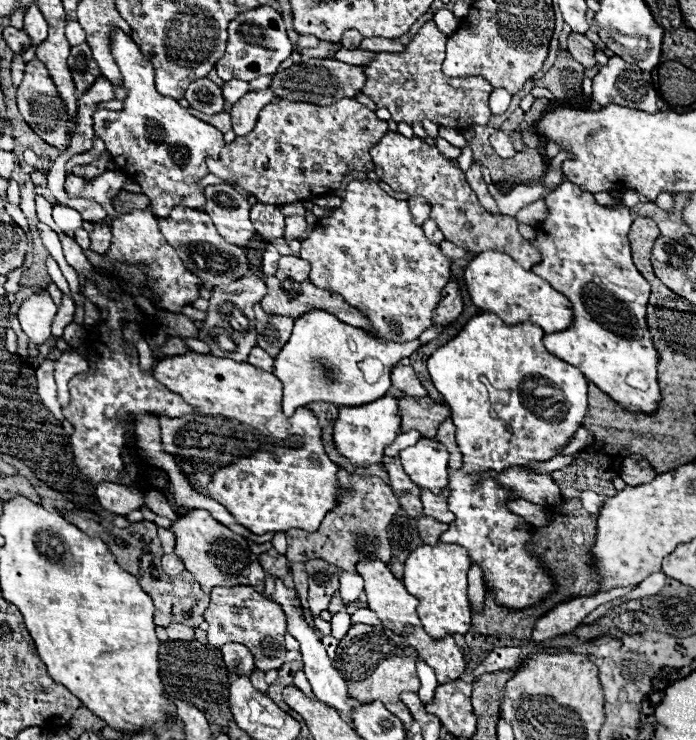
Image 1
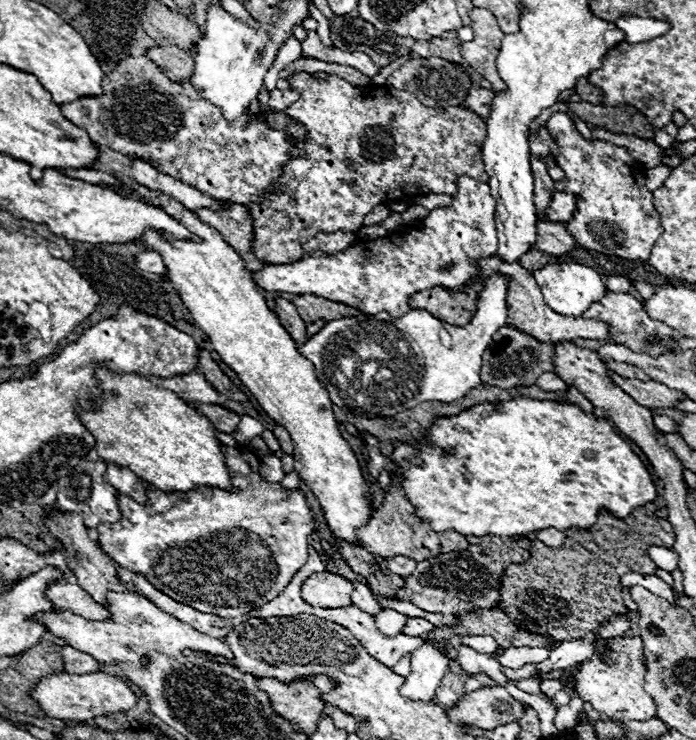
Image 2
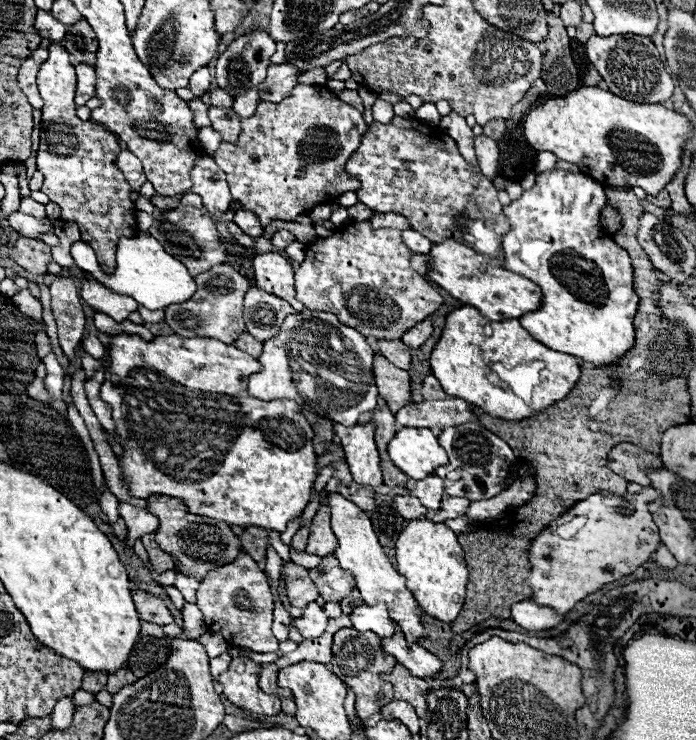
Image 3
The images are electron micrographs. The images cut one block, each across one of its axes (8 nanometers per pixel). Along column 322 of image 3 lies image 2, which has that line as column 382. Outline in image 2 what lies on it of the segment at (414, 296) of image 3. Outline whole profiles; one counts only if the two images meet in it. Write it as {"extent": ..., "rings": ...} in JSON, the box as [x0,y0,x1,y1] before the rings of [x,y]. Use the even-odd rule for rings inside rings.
{"extent":[254,176,498,318],"rings":[[[468,176],[456,178],[458,192],[452,196],[452,204],[444,208],[432,210],[418,228],[422,230],[404,230],[398,234],[390,234],[386,238],[378,238],[372,242],[356,242],[350,248],[330,254],[330,256],[306,256],[292,264],[270,264],[262,272],[254,274],[254,282],[266,290],[272,292],[292,292],[292,294],[314,294],[322,296],[332,302],[340,302],[346,306],[352,306],[364,314],[378,314],[388,312],[394,318],[404,316],[410,312],[410,296],[428,290],[434,286],[442,286],[450,292],[460,292],[466,286],[472,284],[472,280],[478,276],[478,258],[488,258],[496,254],[498,238],[496,238],[496,222],[494,222],[494,198],[490,196],[490,186],[486,182],[478,182]]]}

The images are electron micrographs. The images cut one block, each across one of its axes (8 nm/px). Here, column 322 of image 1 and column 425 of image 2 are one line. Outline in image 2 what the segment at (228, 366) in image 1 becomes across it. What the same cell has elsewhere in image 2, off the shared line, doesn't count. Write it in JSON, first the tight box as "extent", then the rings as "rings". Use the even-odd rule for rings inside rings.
{"extent":[392,398,656,536],"rings":[[[514,398],[510,402],[482,402],[478,406],[472,406],[470,410],[464,410],[456,416],[450,418],[438,418],[432,428],[430,428],[430,438],[434,442],[434,446],[426,446],[426,448],[414,448],[410,444],[396,444],[394,452],[392,452],[392,462],[396,464],[396,468],[400,468],[406,476],[406,480],[402,482],[402,486],[406,488],[406,496],[408,500],[414,504],[414,508],[418,508],[420,516],[426,516],[426,520],[430,520],[432,528],[436,532],[444,532],[446,528],[454,528],[456,532],[462,532],[462,536],[486,536],[486,534],[494,534],[494,536],[526,536],[530,532],[538,532],[544,528],[556,528],[556,530],[568,530],[568,528],[578,528],[578,530],[588,530],[594,526],[598,514],[602,510],[610,512],[614,518],[624,520],[626,516],[630,516],[630,512],[638,506],[644,506],[648,502],[656,500],[656,486],[646,470],[646,466],[642,464],[642,460],[632,452],[632,448],[628,446],[628,442],[624,442],[614,428],[604,420],[604,418],[596,418],[594,414],[584,412],[580,406],[576,404],[568,404],[568,402],[550,402],[550,400],[534,400],[534,398]],[[452,448],[454,454],[450,458],[442,458],[442,450]]]}

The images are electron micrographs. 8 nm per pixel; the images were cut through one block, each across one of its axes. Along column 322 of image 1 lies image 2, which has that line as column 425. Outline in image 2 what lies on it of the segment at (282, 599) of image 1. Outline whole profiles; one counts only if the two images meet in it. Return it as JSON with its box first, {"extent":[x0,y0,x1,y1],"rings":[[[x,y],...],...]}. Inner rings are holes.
{"extent":[400,646,448,702],"rings":[[[422,646],[412,654],[410,674],[400,688],[400,694],[410,700],[430,702],[448,668],[446,656],[434,646]]]}

